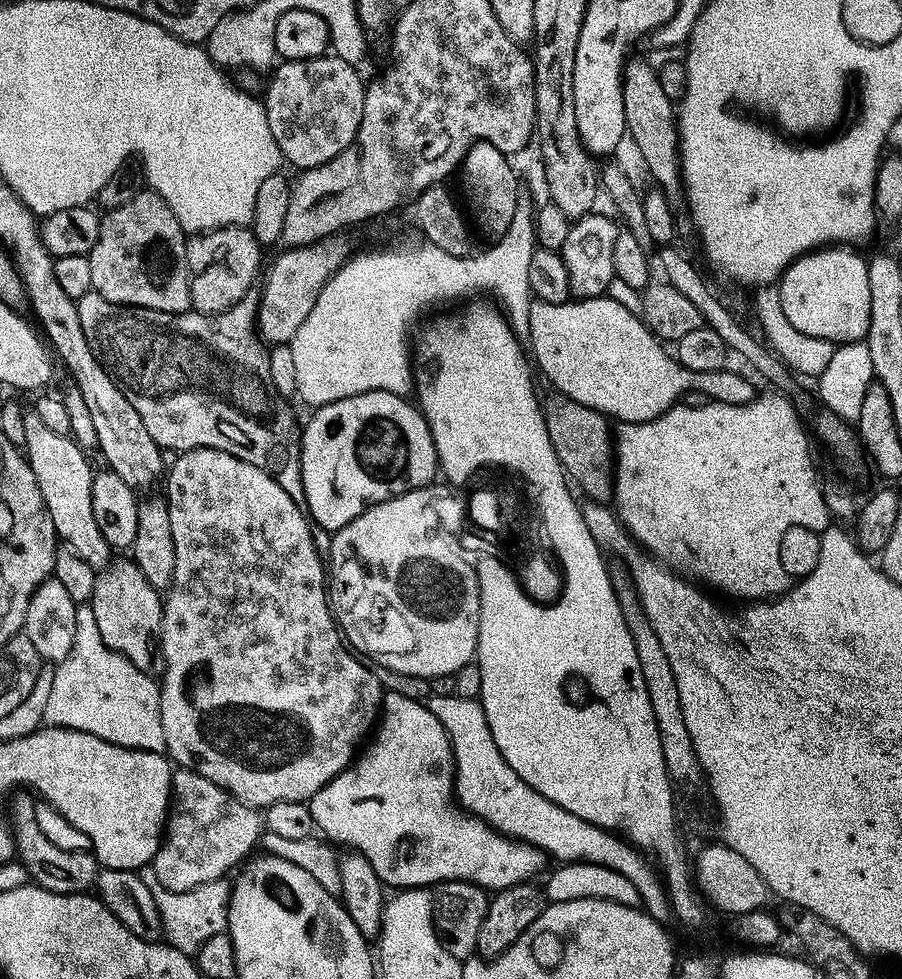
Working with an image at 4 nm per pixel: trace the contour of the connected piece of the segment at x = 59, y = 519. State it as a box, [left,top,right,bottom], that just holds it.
[22,410,114,570]

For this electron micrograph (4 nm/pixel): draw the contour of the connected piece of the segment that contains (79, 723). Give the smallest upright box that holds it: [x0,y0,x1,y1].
[44,607,167,753]

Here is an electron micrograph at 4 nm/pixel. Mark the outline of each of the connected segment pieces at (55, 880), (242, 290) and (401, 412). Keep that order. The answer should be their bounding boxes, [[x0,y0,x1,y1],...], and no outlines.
[[10,795,102,896],[186,227,262,312],[300,392,438,534]]

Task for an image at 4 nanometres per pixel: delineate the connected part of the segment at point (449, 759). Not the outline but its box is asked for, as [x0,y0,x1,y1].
[310,691,548,892]

